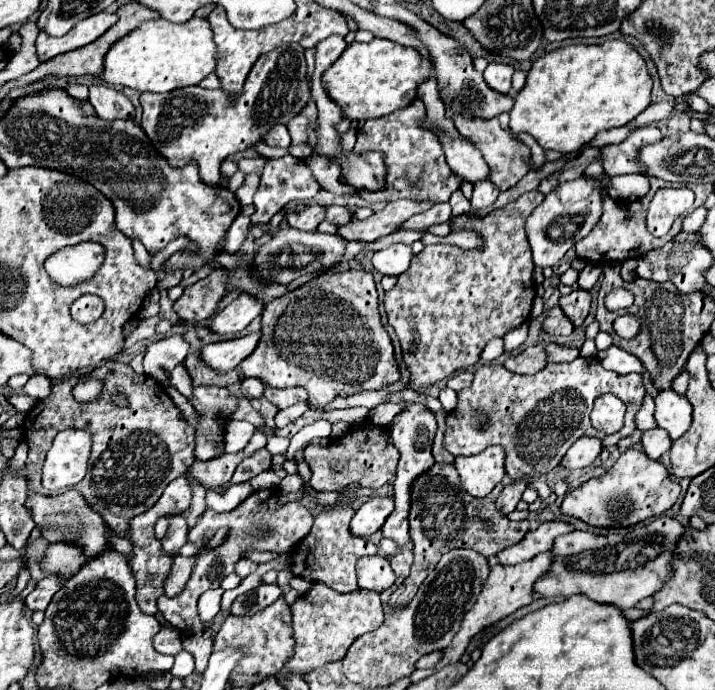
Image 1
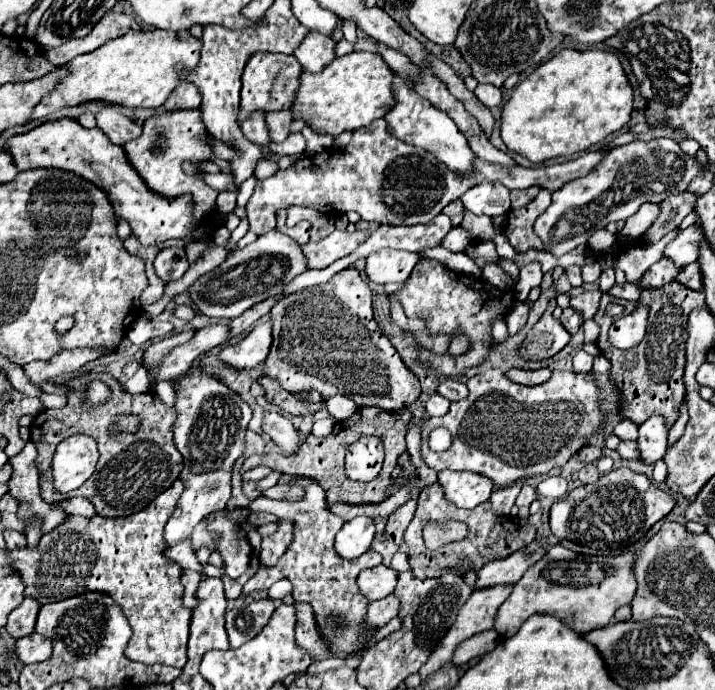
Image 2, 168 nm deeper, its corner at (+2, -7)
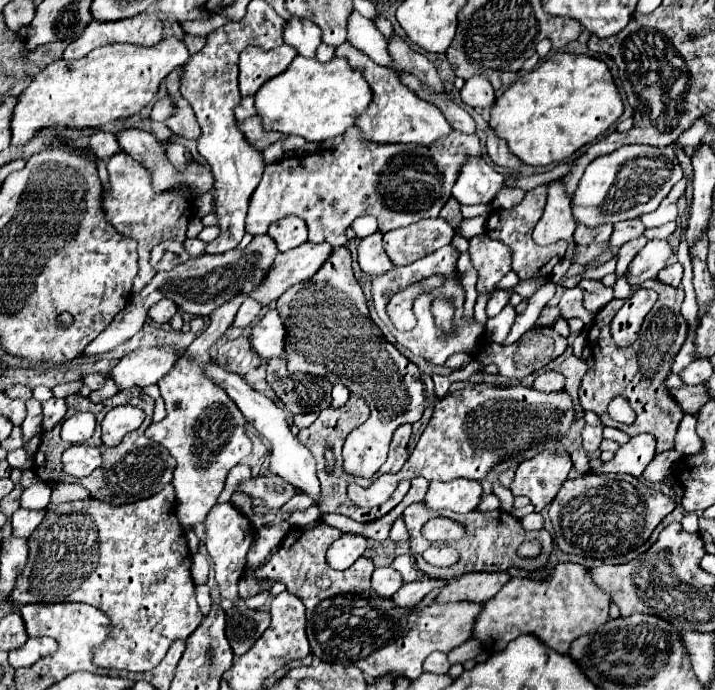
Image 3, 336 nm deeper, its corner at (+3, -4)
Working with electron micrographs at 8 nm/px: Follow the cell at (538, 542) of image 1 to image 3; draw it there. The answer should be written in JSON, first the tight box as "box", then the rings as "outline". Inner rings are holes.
{"box":[434,573,508,603],"outline":[[[466,573],[462,577],[452,579],[436,597],[434,603],[458,603],[458,601],[472,601],[484,603],[492,599],[506,583],[508,573]]]}

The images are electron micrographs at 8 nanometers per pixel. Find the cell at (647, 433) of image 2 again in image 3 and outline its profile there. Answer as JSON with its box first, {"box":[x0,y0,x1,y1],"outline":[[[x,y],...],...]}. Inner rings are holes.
{"box":[592,433,654,477],"outline":[[[640,433],[632,437],[626,445],[622,445],[610,461],[592,467],[592,473],[628,473],[640,477],[646,465],[654,459],[654,447],[654,437],[648,433]]]}

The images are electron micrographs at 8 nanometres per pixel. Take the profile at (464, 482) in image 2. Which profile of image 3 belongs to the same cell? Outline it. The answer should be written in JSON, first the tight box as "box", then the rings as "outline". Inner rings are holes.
{"box":[426,479,482,513],"outline":[[[454,479],[448,483],[432,481],[426,493],[426,507],[432,511],[450,509],[454,513],[470,513],[482,497],[482,487],[472,479]]]}

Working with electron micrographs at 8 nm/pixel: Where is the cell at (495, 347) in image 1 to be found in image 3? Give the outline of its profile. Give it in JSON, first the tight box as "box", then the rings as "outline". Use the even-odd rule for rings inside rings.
{"box":[486,291,510,317],"outline":[[[498,291],[490,301],[488,301],[488,307],[486,307],[486,315],[488,317],[494,317],[494,315],[498,315],[502,309],[504,309],[504,305],[510,301],[510,295],[508,295],[508,291]]]}

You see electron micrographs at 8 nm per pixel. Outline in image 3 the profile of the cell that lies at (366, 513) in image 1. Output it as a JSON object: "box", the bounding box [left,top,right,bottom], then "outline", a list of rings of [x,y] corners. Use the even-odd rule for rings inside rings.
{"box":[326,533,366,569],"outline":[[[342,533],[340,539],[336,539],[328,553],[326,553],[326,561],[330,567],[334,569],[348,569],[356,563],[356,559],[362,557],[366,549],[366,539],[360,535],[352,535],[352,533]]]}

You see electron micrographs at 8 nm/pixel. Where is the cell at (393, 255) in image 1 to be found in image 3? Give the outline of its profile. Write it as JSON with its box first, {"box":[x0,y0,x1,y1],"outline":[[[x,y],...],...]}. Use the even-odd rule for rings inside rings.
{"box":[358,230,392,275],"outline":[[[377,230],[374,235],[364,237],[358,243],[358,265],[368,275],[382,275],[388,269],[392,269],[388,255],[382,247],[382,238],[383,234]]]}

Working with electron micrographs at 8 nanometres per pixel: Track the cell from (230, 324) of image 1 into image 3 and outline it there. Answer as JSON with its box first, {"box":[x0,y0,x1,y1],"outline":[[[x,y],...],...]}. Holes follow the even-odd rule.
{"box":[110,347,178,391],"outline":[[[172,347],[138,349],[122,357],[110,375],[120,391],[130,387],[148,387],[156,385],[170,371],[176,359],[178,355]]]}

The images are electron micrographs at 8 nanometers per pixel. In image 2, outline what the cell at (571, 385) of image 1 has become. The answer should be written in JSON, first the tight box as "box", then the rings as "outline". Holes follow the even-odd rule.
{"box":[423,370,607,486],"outline":[[[485,370],[467,380],[469,396],[451,402],[451,408],[441,418],[427,418],[423,432],[431,432],[439,426],[451,432],[451,446],[443,452],[433,452],[429,448],[429,438],[423,438],[423,456],[425,462],[435,470],[471,470],[483,476],[489,476],[497,486],[511,486],[517,480],[547,474],[553,468],[561,468],[583,444],[589,444],[595,432],[603,432],[607,424],[607,414],[601,410],[601,388],[591,374],[585,372],[565,372],[553,370],[553,376],[539,386],[521,386],[505,378],[501,370]]]}

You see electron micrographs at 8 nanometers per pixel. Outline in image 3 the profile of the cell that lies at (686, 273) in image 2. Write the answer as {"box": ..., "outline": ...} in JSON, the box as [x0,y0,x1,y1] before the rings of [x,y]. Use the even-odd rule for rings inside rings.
{"box":[654,263,682,287],"outline":[[[672,263],[672,265],[664,267],[654,279],[658,279],[660,283],[678,287],[678,285],[680,285],[680,279],[682,279],[682,265],[680,265],[680,263]]]}

